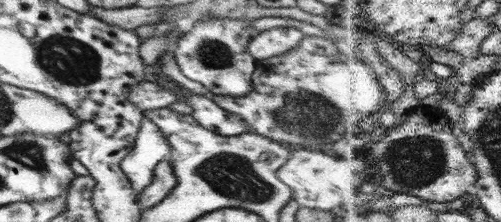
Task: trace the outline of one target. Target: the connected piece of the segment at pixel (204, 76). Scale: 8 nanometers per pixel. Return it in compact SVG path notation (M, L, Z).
M207 18L195 21L194 27L183 32L173 50L181 72L199 84L203 84L211 94L241 97L253 90L252 74L256 59L247 52L251 37L257 32L251 28L253 20L243 18Z

